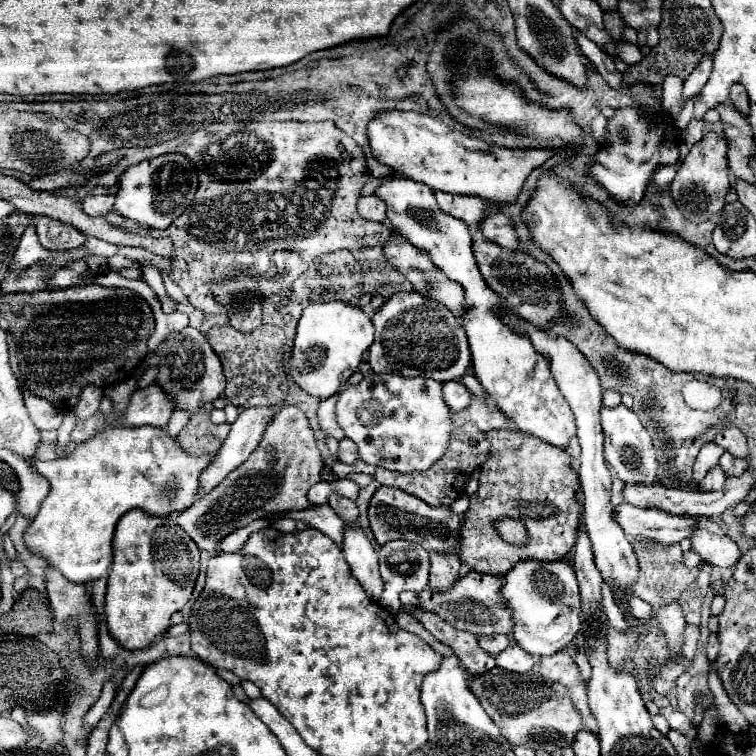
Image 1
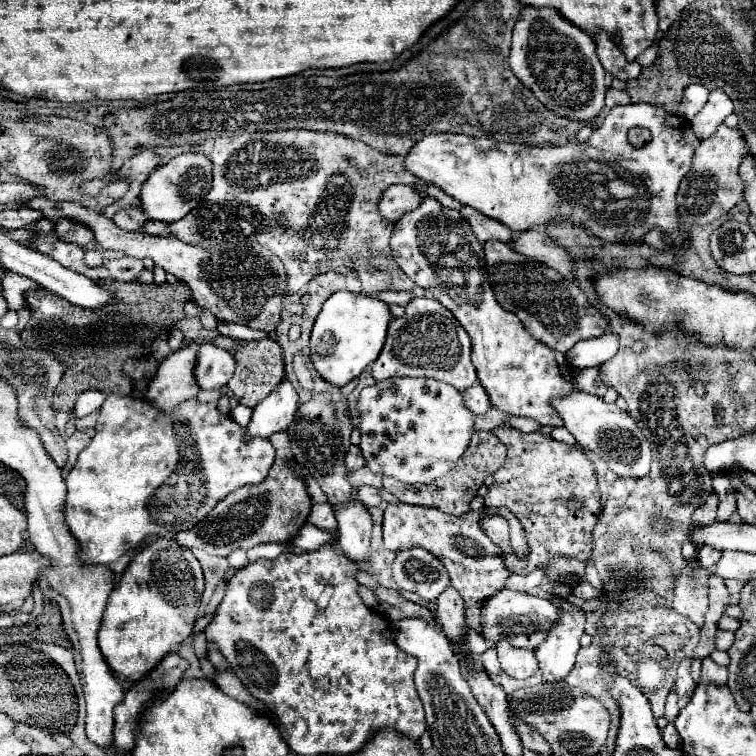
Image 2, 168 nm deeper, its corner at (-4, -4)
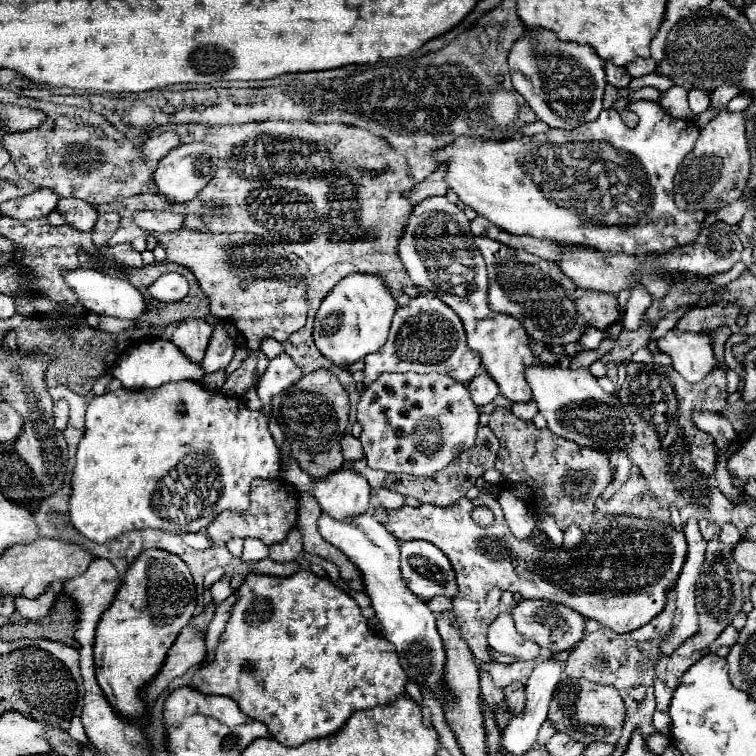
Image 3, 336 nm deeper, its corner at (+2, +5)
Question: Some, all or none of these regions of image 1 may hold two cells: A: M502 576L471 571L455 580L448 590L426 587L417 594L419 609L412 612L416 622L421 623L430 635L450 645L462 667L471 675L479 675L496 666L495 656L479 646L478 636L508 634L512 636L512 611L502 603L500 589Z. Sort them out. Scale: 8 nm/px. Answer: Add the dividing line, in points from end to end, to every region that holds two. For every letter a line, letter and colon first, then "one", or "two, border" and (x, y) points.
A: two, border (419, 609), (437, 614), (457, 628), (472, 632), (477, 636)

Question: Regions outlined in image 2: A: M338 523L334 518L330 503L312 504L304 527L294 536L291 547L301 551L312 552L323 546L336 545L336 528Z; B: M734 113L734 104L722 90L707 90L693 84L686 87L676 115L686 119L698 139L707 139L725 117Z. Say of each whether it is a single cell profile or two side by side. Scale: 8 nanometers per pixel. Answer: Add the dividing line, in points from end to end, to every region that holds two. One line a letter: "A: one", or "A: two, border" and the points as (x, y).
A: two, border (308, 520), (316, 526), (334, 533)
B: two, border (710, 90), (706, 102), (690, 121)

